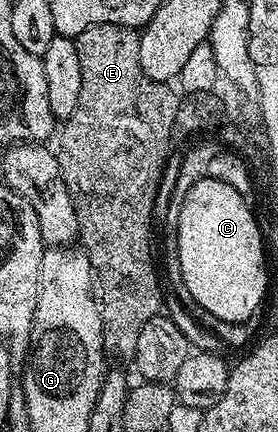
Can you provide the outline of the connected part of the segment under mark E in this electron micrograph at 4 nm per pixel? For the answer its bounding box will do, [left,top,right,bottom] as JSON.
[55,23,182,357]

